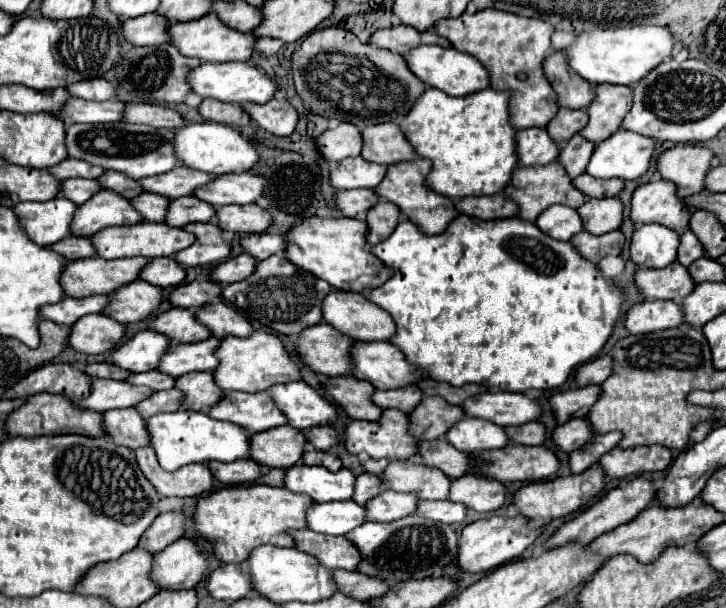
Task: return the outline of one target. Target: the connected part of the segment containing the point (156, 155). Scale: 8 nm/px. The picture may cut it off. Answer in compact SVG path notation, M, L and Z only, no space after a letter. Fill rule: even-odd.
M73 123L67 127L67 149L69 157L83 159L91 165L101 165L103 169L113 169L127 173L133 179L145 179L151 175L167 173L181 165L173 149L173 129L155 129L149 125L133 123Z

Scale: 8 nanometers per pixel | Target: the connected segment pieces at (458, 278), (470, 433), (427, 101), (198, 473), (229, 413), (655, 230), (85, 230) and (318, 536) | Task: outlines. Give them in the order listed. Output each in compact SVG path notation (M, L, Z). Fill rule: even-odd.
M459 215L453 219L449 229L441 235L425 235L417 225L411 221L401 221L393 235L387 241L381 241L371 247L373 255L377 255L385 265L395 267L395 275L381 287L369 291L369 299L383 307L387 313L393 315L397 323L397 333L391 339L393 345L397 345L405 357L409 357L411 363L419 365L425 377L431 377L435 381L445 381L455 387L461 387L465 383L477 383L485 385L489 389L499 389L499 391L517 391L523 393L527 389L555 389L561 387L577 367L585 365L593 357L599 355L607 339L611 337L617 319L621 317L621 307L625 303L625 291L609 277L601 273L601 269L585 259L571 241L557 241L549 235L545 235L535 223L529 223L525 219L495 219L495 221L481 221L477 217L467 217Z
M463 417L447 431L447 441L459 451L481 451L481 449L501 449L511 441L505 437L505 429L493 425L491 421L477 421L475 417Z
M427 87L401 121L405 137L419 157L433 161L427 185L451 199L501 193L517 167L517 131L509 121L509 93L483 89L465 97L451 97Z
M153 447L137 449L137 463L145 477L163 497L199 497L213 489L213 473L209 465L185 465L173 473L161 469Z
M231 391L227 393L217 407L209 411L213 419L231 421L245 427L249 433L267 431L271 427L287 425L287 417L273 405L273 397L267 391L261 393L241 393Z
M657 223L641 225L633 233L631 241L631 259L639 267L667 267L677 261L679 233Z
M105 189L77 209L71 231L77 237L93 237L105 227L133 225L141 221L143 221L143 215L137 213L137 209L133 209L129 199L121 197L115 191Z
M311 529L293 531L291 537L297 543L297 549L317 557L329 569L347 569L357 571L361 563L361 551L345 537L327 537L323 533L313 533Z

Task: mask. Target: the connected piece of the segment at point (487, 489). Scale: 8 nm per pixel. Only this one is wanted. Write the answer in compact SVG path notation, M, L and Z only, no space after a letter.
M463 475L453 481L449 499L479 513L489 513L503 507L507 499L507 485L499 481L485 481L485 477Z

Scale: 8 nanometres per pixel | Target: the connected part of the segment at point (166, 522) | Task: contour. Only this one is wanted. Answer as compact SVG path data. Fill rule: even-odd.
M181 509L161 513L155 519L155 523L143 533L143 537L139 541L139 547L147 549L151 553L159 553L167 545L171 545L173 541L181 539L183 529L185 529L185 513Z

